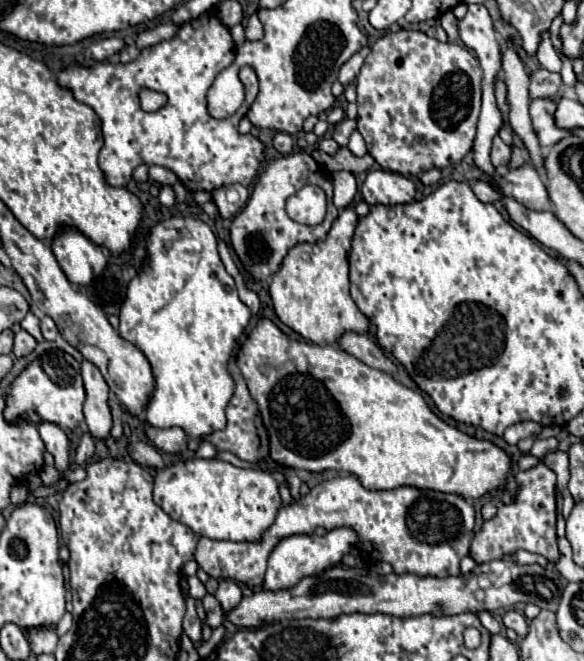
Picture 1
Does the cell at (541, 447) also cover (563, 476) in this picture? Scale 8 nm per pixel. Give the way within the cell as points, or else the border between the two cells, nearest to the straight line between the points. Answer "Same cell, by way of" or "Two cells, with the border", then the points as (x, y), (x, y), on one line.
Two cells, with the border (541, 460), (542, 457), (544, 457), (544, 455), (547, 455), (552, 451), (558, 450)

